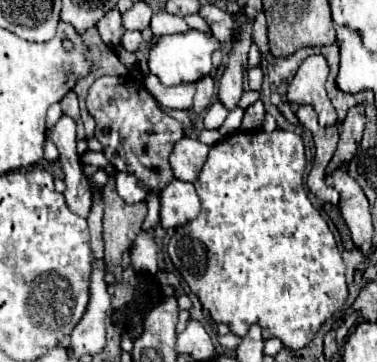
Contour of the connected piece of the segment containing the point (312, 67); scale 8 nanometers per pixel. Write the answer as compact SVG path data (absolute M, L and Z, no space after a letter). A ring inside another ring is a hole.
M310 56L306 58L298 72L294 74L292 82L288 84L288 102L296 104L310 104L320 120L320 126L336 124L336 110L326 96L326 78L328 78L328 64L324 56Z

